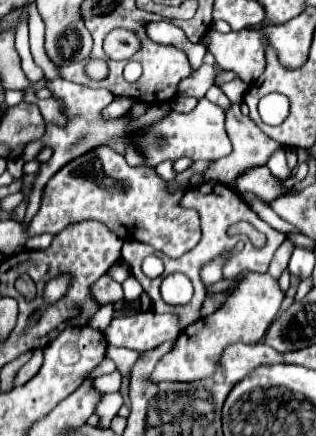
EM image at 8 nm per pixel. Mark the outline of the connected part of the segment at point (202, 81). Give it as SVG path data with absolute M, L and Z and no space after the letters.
M202 65L194 77L186 77L184 81L178 83L178 97L204 97L206 91L212 87L216 77L216 69L212 65Z

